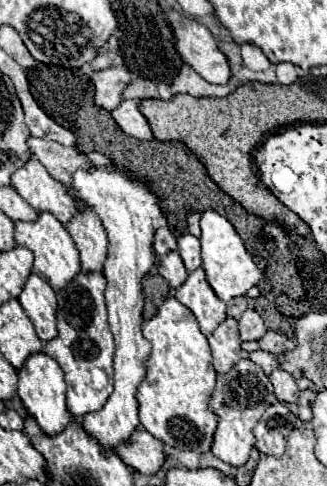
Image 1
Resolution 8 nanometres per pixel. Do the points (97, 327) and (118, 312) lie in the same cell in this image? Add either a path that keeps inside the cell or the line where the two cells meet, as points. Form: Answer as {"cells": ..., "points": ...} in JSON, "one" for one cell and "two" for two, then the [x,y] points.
{"cells":"two","points":[[101,407],[105,405],[109,395],[114,391],[113,357],[116,351],[115,340],[108,322],[105,299],[106,279],[103,272]]}

